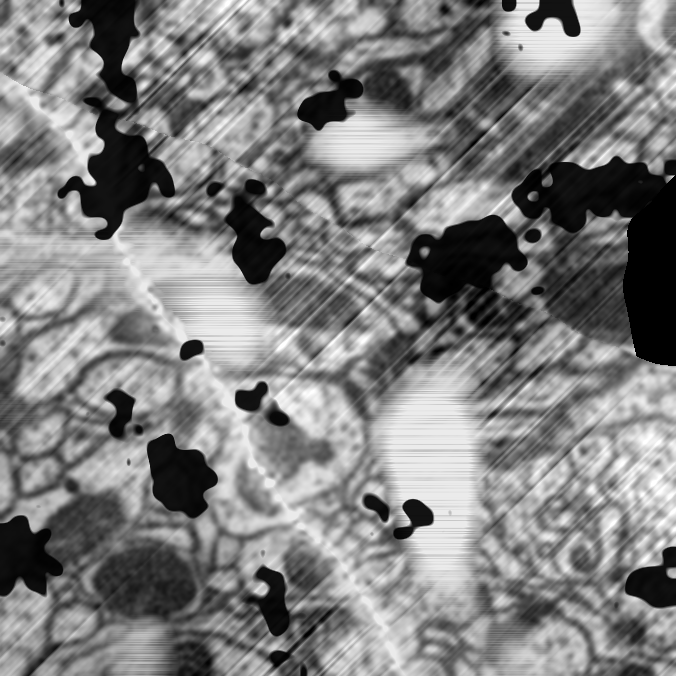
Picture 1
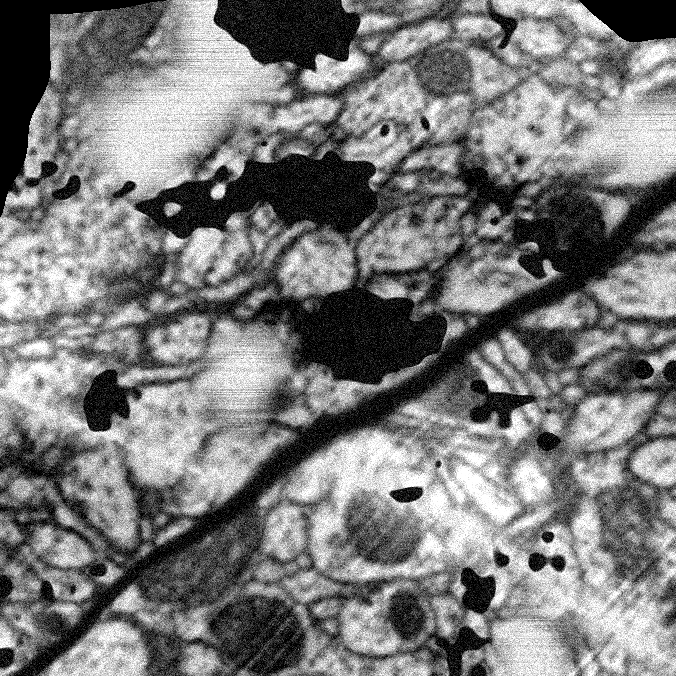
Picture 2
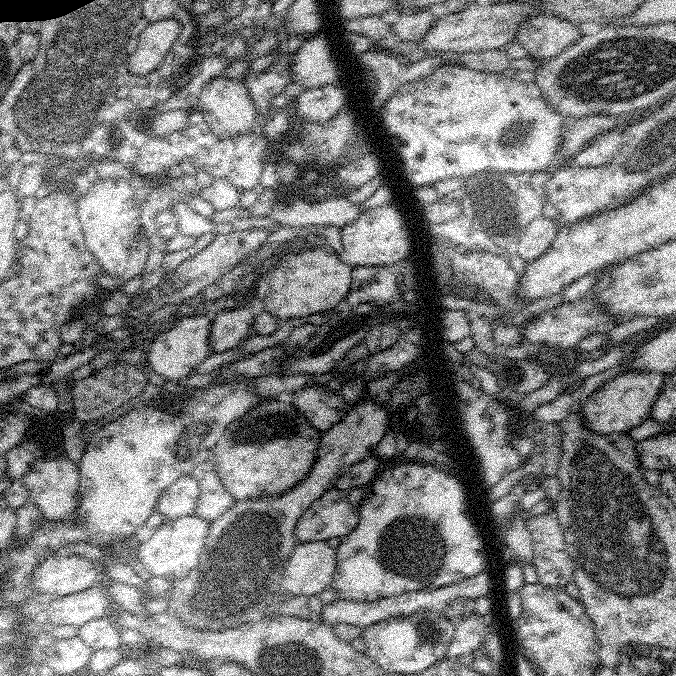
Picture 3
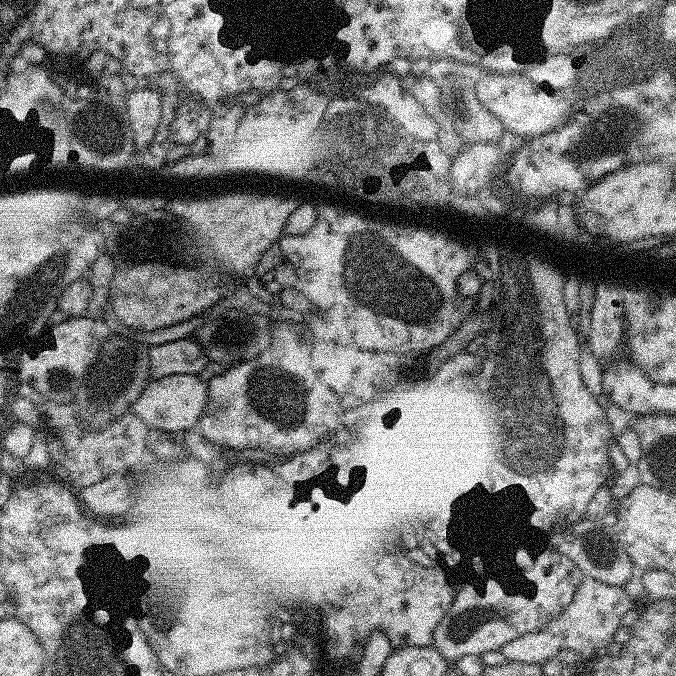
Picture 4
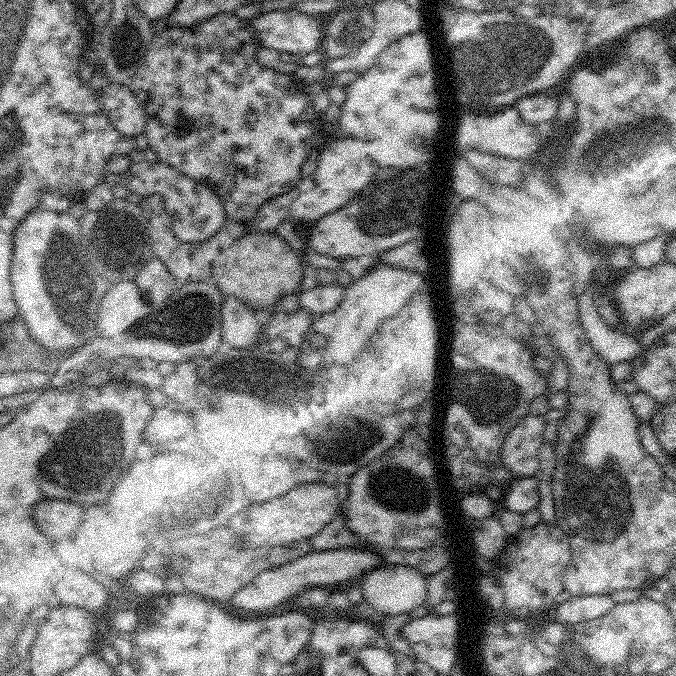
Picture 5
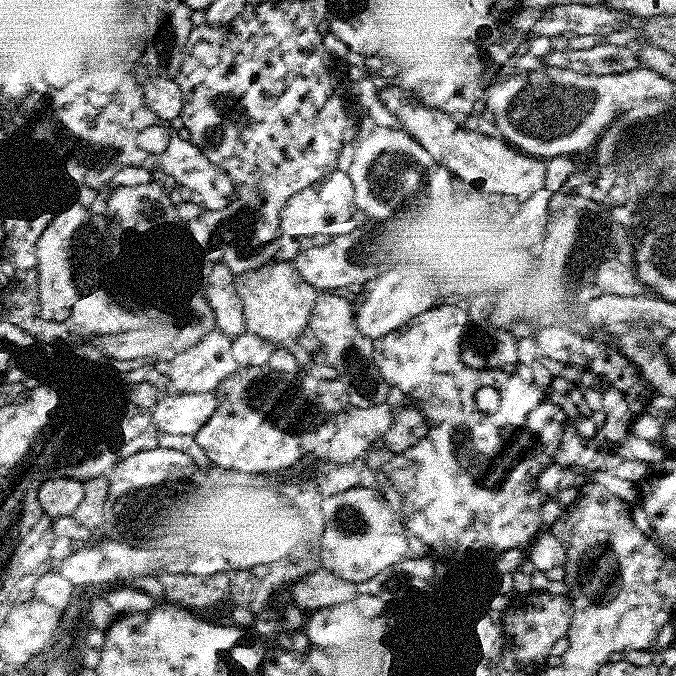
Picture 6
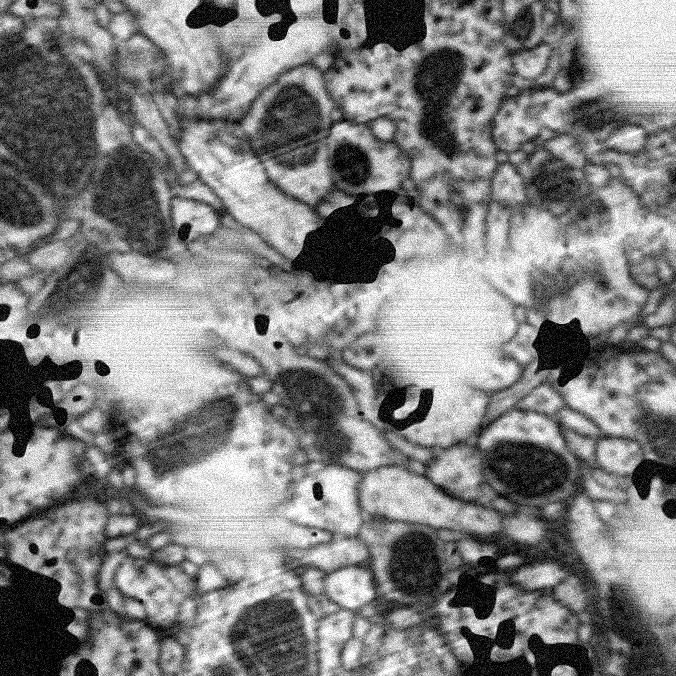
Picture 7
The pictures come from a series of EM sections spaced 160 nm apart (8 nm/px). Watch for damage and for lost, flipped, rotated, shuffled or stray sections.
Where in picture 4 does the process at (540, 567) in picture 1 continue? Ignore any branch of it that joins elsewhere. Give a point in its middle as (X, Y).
(548, 446)

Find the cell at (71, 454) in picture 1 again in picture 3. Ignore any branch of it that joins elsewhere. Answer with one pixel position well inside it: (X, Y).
(216, 501)

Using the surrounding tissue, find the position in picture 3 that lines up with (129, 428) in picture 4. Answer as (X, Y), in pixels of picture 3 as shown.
(270, 602)

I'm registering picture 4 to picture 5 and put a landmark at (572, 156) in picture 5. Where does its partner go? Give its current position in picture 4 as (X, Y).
(558, 144)

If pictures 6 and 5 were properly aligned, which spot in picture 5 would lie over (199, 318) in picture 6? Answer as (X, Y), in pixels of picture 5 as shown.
(190, 314)

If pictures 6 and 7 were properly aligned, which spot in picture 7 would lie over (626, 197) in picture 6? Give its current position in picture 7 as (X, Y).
(90, 154)

